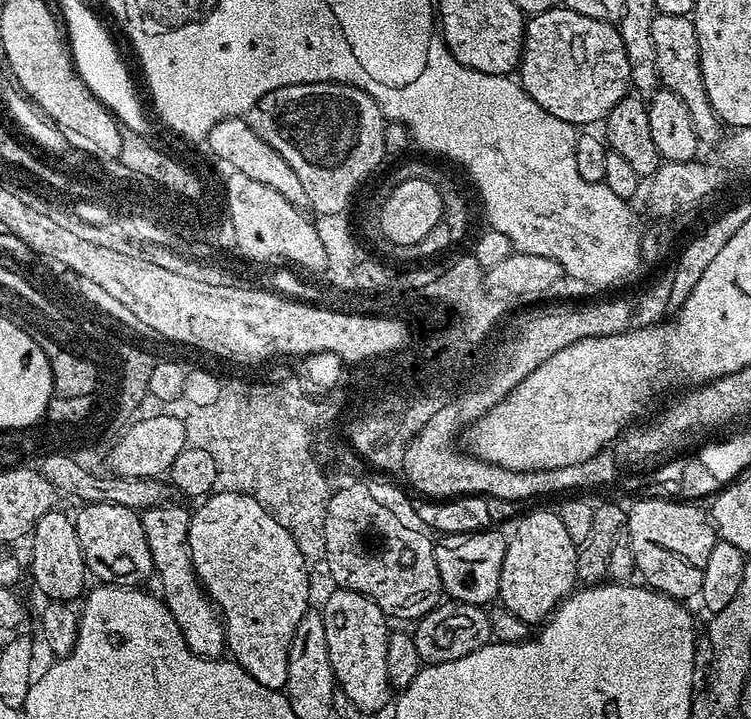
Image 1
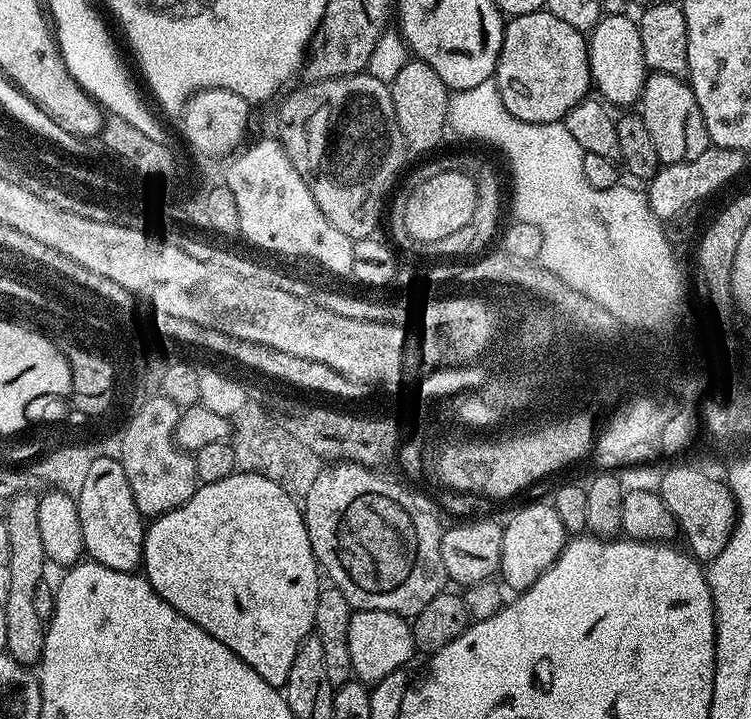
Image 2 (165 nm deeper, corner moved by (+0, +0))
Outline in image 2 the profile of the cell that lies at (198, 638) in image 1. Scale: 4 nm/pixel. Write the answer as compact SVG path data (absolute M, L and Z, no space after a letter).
M170 398L152 400L133 421L124 439L124 464L132 482L130 494L134 494L134 506L138 506L140 515L145 518L180 508L196 493L198 481L193 453L184 451L176 442L181 411Z

